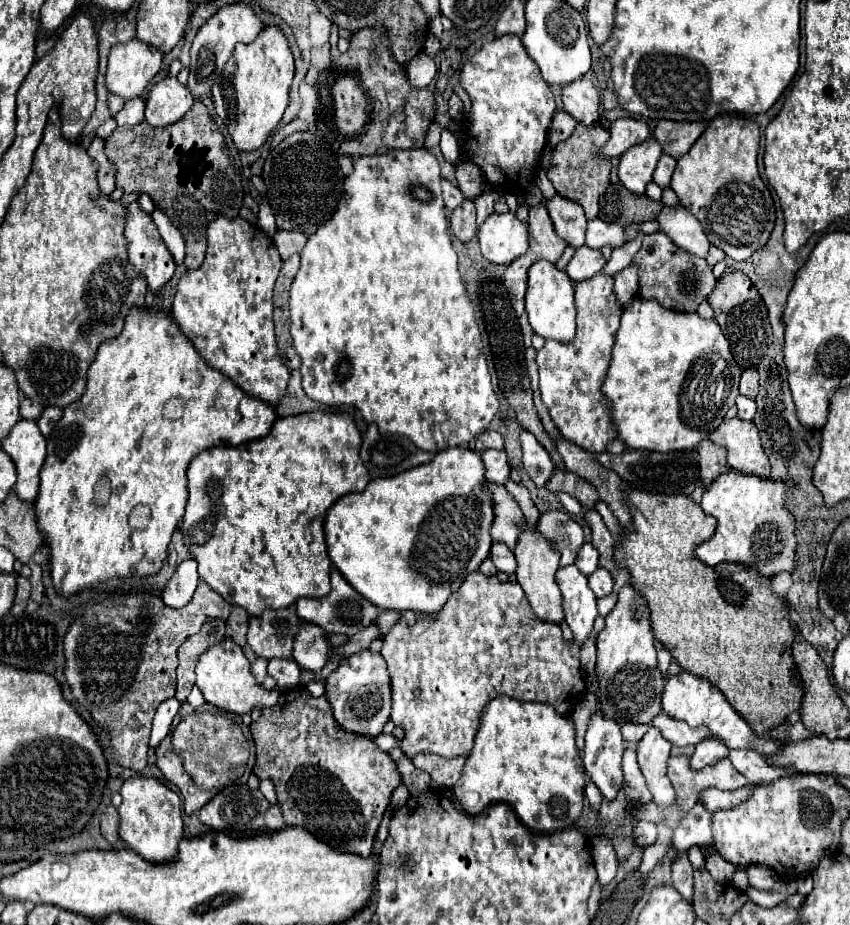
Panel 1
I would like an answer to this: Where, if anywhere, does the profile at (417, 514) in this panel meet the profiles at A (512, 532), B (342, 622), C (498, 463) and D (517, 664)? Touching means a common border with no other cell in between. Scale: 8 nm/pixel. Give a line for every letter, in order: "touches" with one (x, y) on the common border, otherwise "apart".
A: touches (493, 511)
B: touches (355, 588)
C: touches (484, 467)
D: touches (444, 603)

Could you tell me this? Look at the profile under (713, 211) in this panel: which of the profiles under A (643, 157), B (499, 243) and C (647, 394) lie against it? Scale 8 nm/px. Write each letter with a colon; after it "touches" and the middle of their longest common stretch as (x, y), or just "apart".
A: apart
B: apart
C: apart

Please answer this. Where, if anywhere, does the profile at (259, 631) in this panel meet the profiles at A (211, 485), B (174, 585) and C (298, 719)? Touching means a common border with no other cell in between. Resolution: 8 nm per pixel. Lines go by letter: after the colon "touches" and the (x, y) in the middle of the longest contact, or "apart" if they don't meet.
A: touches (270, 608)
B: apart
C: apart

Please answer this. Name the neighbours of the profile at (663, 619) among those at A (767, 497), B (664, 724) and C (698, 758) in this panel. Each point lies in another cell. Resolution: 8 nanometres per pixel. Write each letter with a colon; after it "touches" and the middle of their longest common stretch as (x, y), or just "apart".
A: touches (721, 562)
B: apart
C: apart

